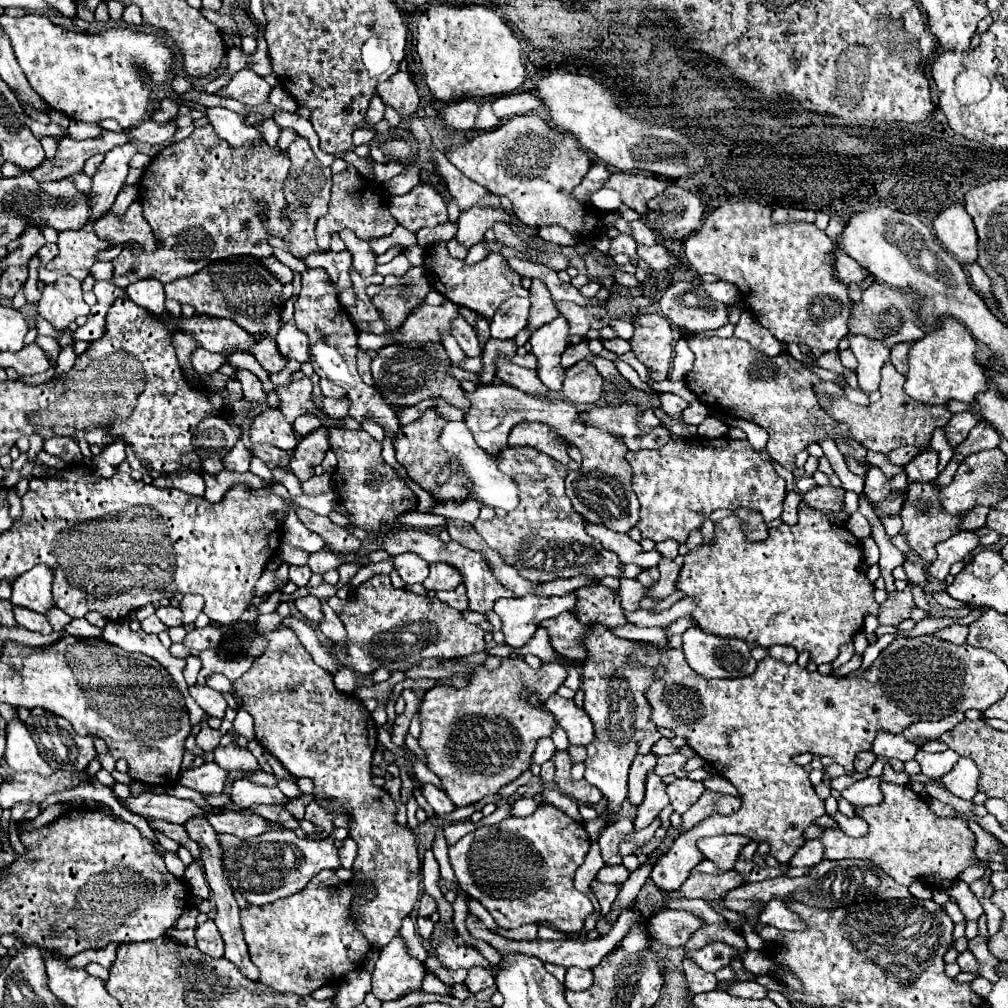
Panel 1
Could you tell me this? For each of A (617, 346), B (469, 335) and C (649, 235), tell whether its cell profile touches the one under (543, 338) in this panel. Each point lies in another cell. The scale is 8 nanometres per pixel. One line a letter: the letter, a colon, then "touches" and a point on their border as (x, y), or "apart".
A: apart
B: apart
C: apart

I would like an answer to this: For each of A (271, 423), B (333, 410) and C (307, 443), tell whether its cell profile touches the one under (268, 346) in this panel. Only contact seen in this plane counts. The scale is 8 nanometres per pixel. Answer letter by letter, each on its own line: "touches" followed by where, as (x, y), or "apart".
A: apart
B: apart
C: apart

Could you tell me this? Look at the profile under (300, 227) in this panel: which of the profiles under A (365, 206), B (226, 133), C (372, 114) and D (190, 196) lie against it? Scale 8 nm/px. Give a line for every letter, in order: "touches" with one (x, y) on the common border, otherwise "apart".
A: touches (323, 215)
B: apart
C: apart
D: touches (285, 199)

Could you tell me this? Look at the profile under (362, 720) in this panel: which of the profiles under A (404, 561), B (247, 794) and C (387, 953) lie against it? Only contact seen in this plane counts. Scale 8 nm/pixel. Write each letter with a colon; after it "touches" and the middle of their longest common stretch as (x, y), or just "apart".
A: apart
B: apart
C: touches (388, 942)

